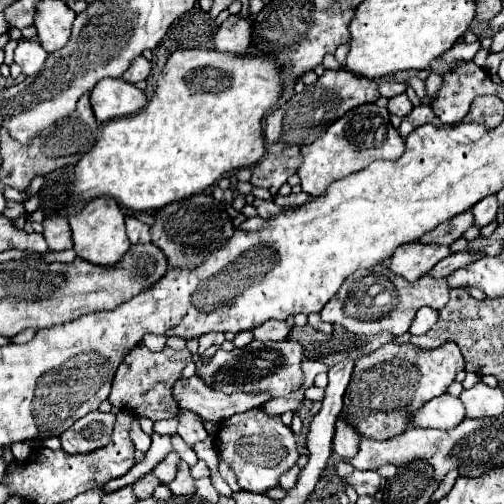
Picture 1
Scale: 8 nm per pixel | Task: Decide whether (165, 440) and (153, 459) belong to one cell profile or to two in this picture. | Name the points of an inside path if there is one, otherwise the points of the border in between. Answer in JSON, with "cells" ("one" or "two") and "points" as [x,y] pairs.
{"cells":"one","points":[[159,450]]}

